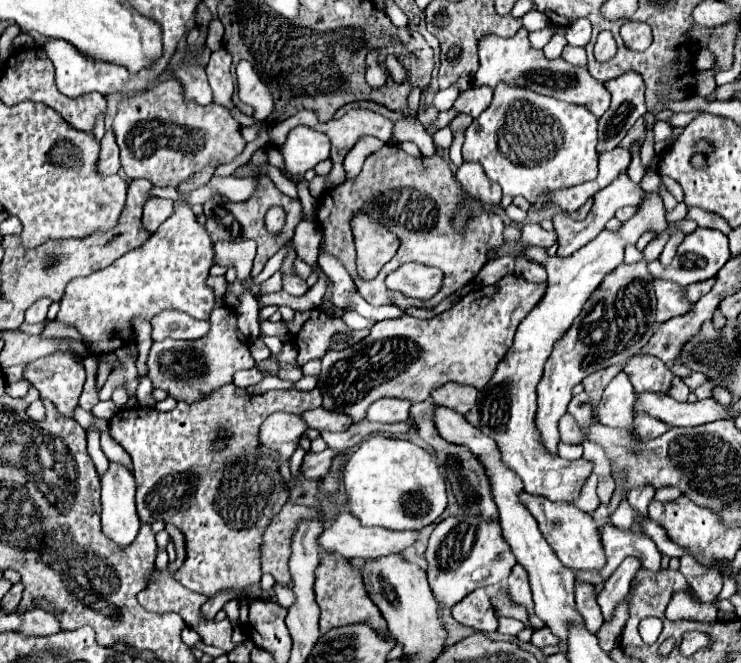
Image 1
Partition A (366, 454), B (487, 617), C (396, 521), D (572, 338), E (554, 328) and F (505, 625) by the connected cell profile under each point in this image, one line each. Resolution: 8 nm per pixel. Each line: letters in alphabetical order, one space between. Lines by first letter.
A C
B
D
E
F

